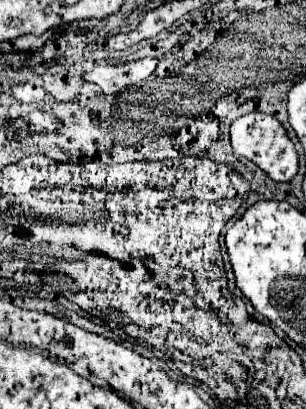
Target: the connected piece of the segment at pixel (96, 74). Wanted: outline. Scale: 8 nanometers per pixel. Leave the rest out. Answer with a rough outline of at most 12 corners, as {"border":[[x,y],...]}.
{"border":[[158,57],[100,65],[84,75],[116,95],[156,71]]}

